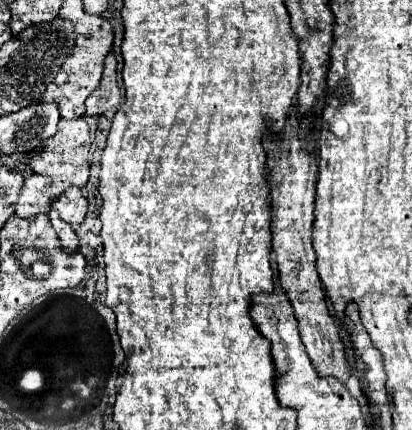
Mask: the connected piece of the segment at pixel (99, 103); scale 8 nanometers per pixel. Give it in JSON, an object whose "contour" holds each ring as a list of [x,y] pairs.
{"contour":[[[109,53],[105,57],[105,71],[103,71],[101,85],[87,97],[85,117],[99,117],[99,115],[121,105],[119,87],[117,87],[117,79],[115,79],[115,67],[117,67],[115,55]]]}

